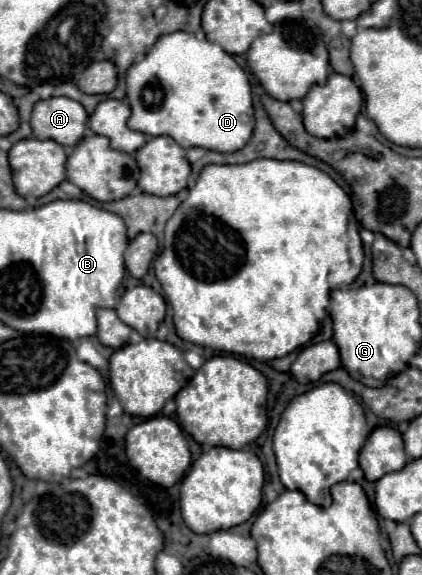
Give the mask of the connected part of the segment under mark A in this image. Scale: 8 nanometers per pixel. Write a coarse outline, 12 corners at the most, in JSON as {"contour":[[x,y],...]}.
{"contour":[[71,98],[39,100],[35,138],[75,146],[87,112]]}

